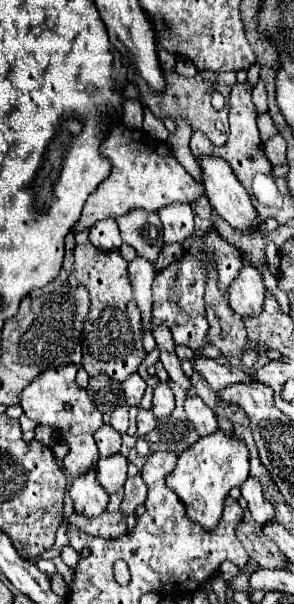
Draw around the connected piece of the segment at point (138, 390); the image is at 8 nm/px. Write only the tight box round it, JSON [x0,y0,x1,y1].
[124,373,146,405]

